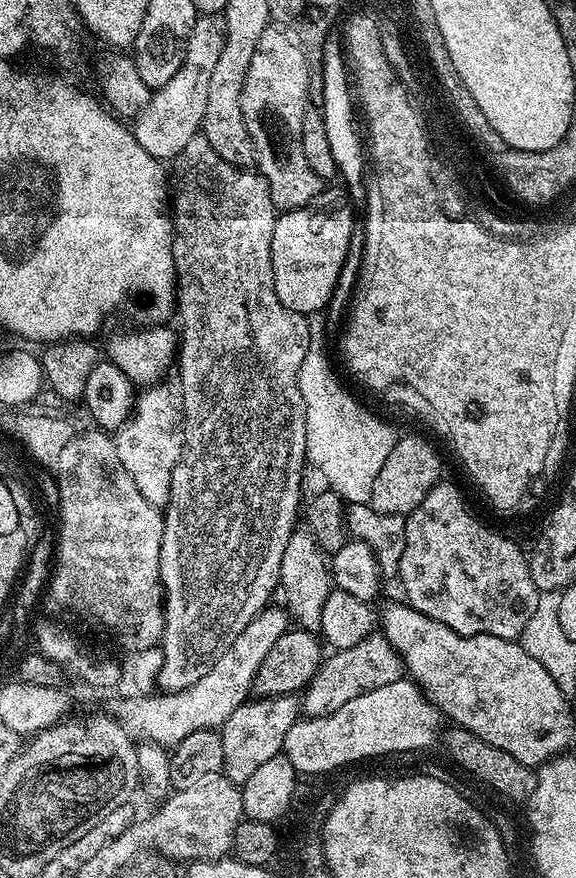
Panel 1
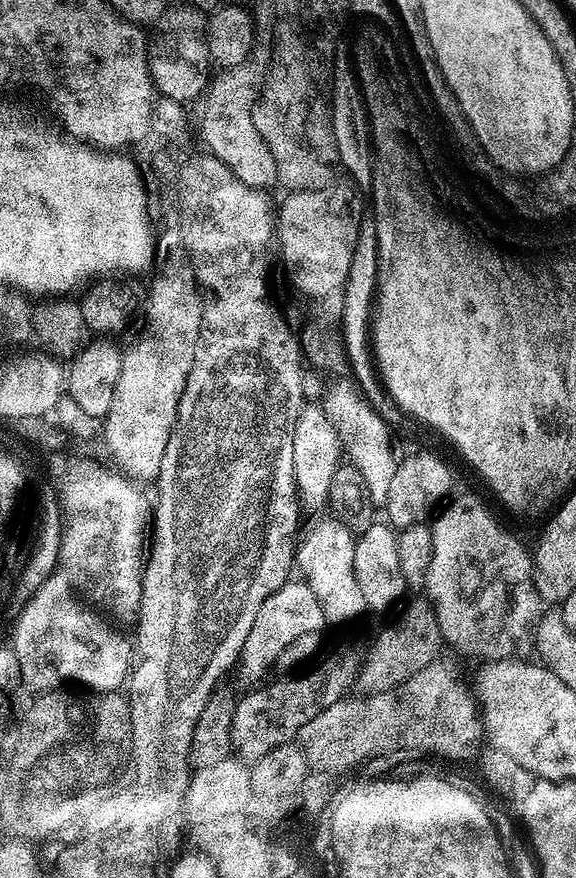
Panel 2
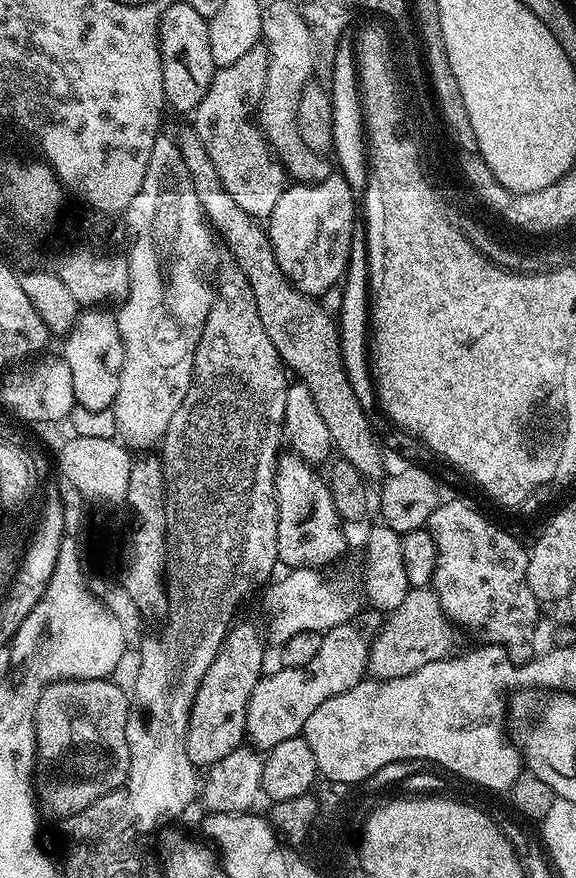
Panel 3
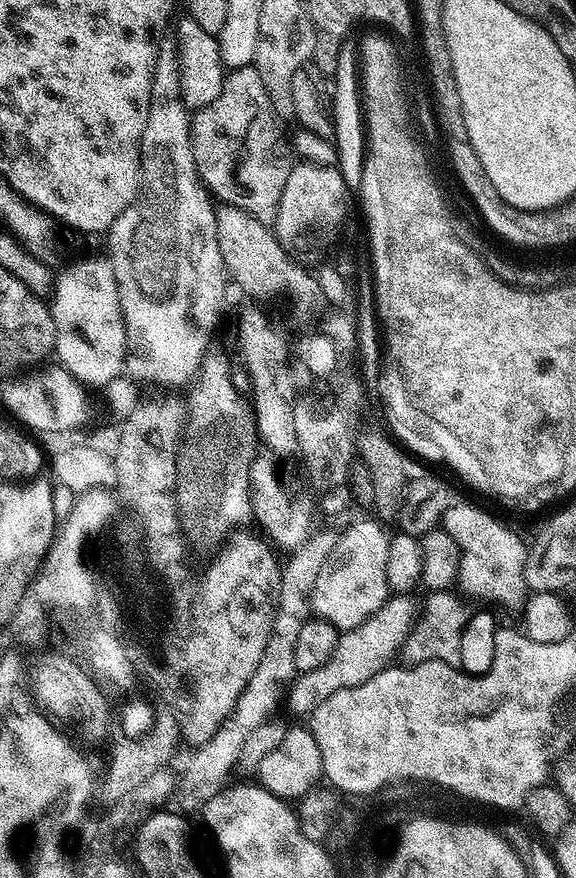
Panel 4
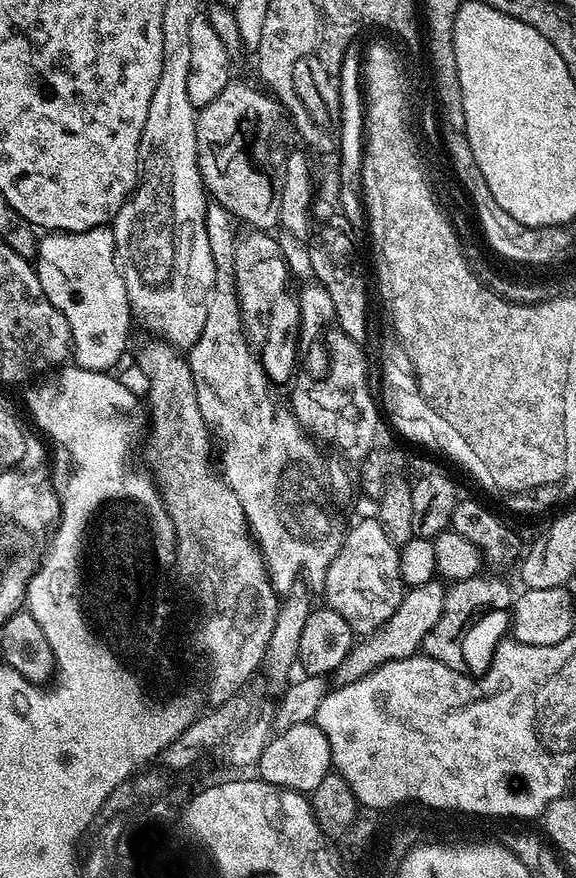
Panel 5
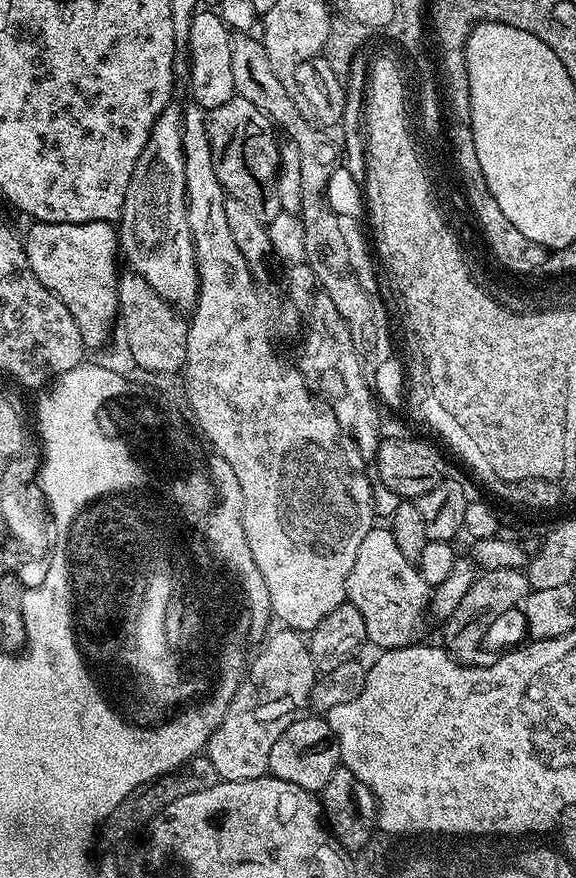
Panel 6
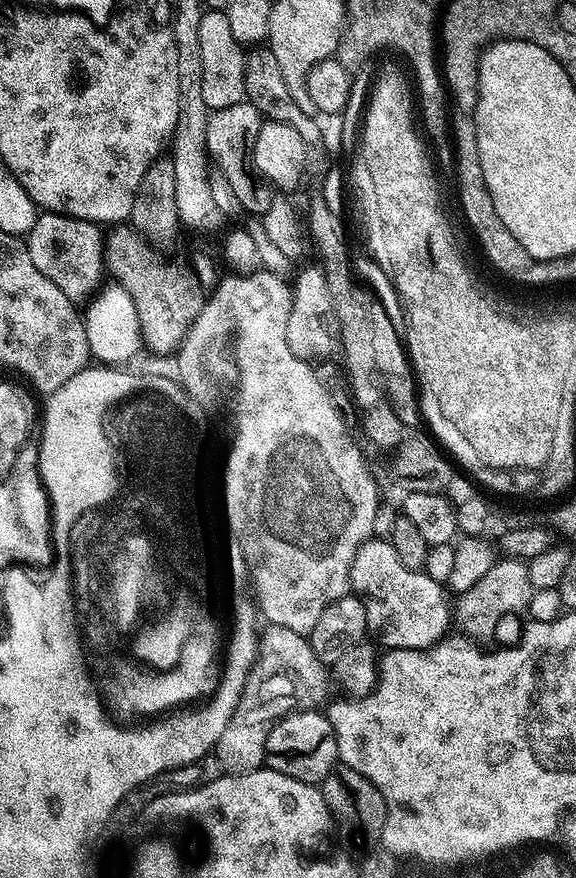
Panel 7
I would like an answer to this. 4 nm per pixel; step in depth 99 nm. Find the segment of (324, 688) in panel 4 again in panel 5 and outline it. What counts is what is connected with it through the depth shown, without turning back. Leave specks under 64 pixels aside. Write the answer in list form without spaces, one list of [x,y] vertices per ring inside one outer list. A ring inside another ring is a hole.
[[[436,578],[424,585],[409,587],[401,598],[398,608],[394,610],[393,616],[376,632],[365,635],[359,642],[353,643],[346,658],[336,667],[335,683],[342,685],[358,682],[358,678],[370,674],[387,660],[401,660],[407,656],[417,655],[424,647],[424,636],[430,634],[434,622],[438,622],[445,591],[445,585]]]

